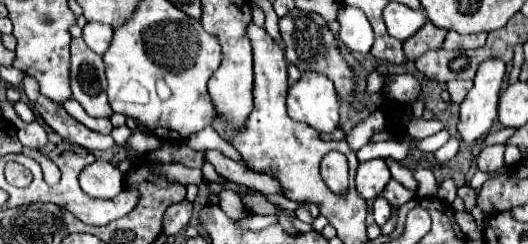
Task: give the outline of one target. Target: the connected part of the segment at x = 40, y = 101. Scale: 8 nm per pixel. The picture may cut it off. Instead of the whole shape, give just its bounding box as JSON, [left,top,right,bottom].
[22,77,116,151]

